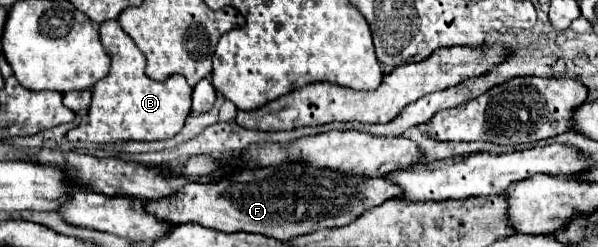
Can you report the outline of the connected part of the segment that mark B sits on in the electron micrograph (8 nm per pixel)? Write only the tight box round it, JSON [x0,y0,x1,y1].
[67,21,191,143]

